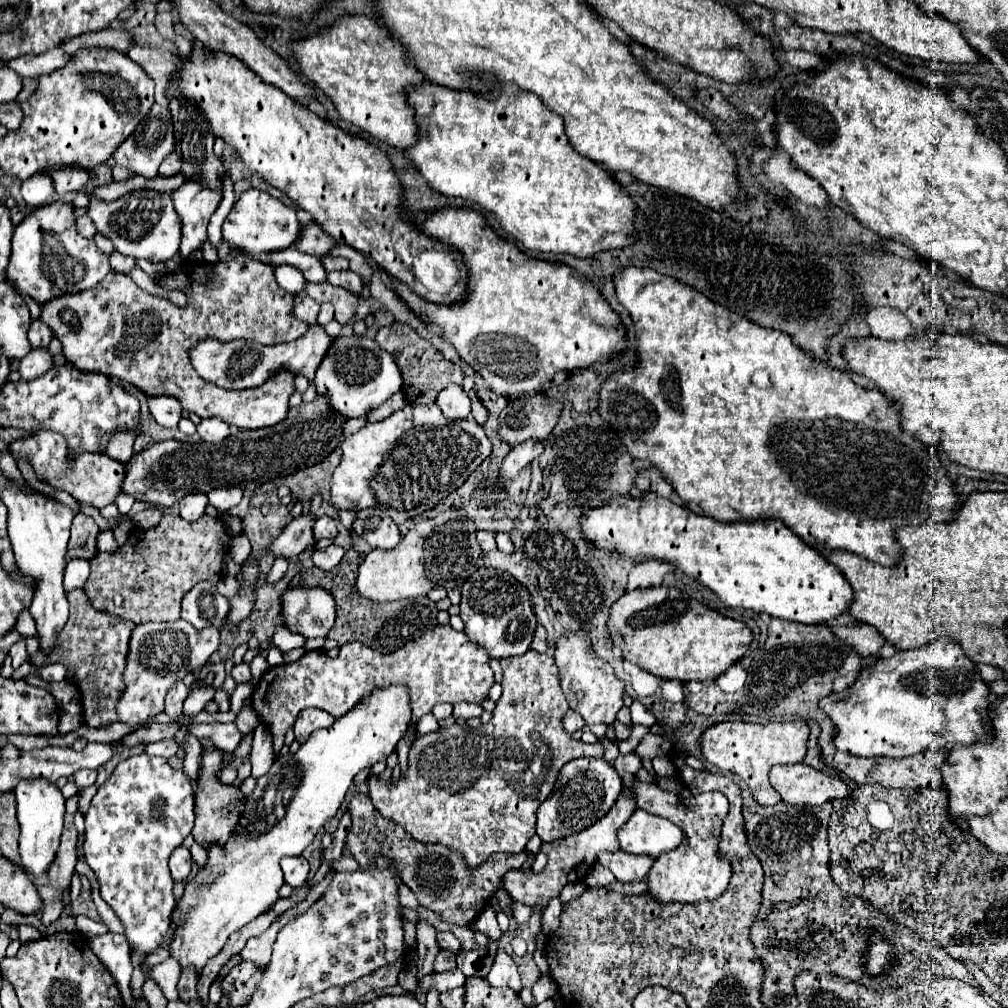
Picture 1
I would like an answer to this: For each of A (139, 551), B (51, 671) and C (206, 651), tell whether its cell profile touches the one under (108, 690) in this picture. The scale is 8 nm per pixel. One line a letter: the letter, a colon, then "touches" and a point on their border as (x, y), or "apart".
A: touches (106, 611)
B: touches (53, 663)
C: touches (121, 673)

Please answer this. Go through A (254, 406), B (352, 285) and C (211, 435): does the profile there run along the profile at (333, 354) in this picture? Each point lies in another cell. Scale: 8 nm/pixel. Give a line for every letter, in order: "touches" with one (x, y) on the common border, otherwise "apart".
A: apart
B: apart
C: apart

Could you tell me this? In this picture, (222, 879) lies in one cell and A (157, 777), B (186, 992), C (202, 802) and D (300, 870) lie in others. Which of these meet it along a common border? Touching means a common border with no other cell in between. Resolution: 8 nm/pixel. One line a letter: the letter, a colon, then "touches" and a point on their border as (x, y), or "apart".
A: touches (171, 913)
B: touches (192, 968)
C: touches (233, 827)
D: touches (281, 867)

